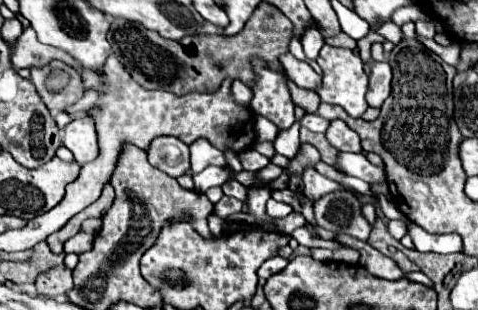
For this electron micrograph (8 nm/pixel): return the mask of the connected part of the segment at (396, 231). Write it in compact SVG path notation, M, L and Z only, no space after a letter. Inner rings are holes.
M391 220L391 222L389 222L389 234L391 234L395 240L401 240L407 232L409 232L407 222L403 222L403 220Z

